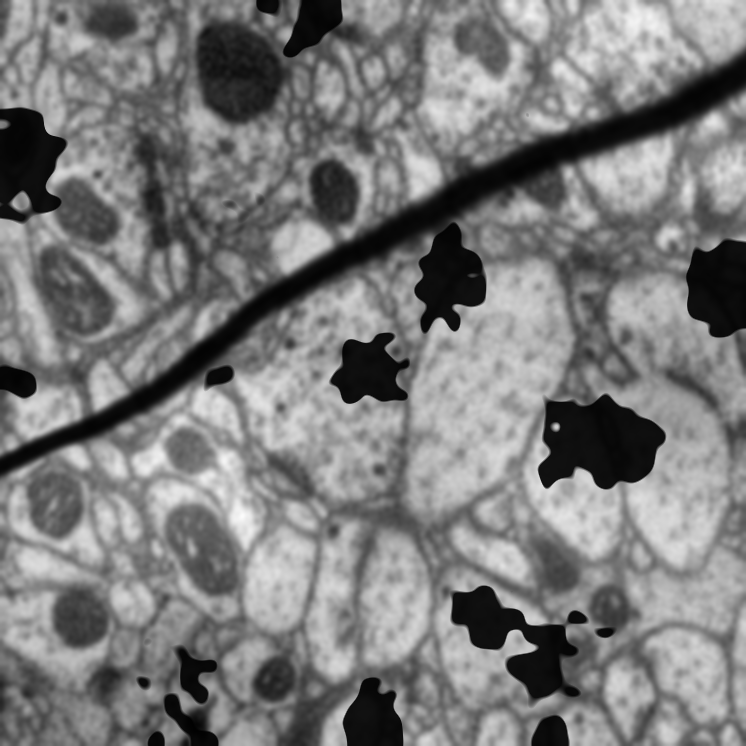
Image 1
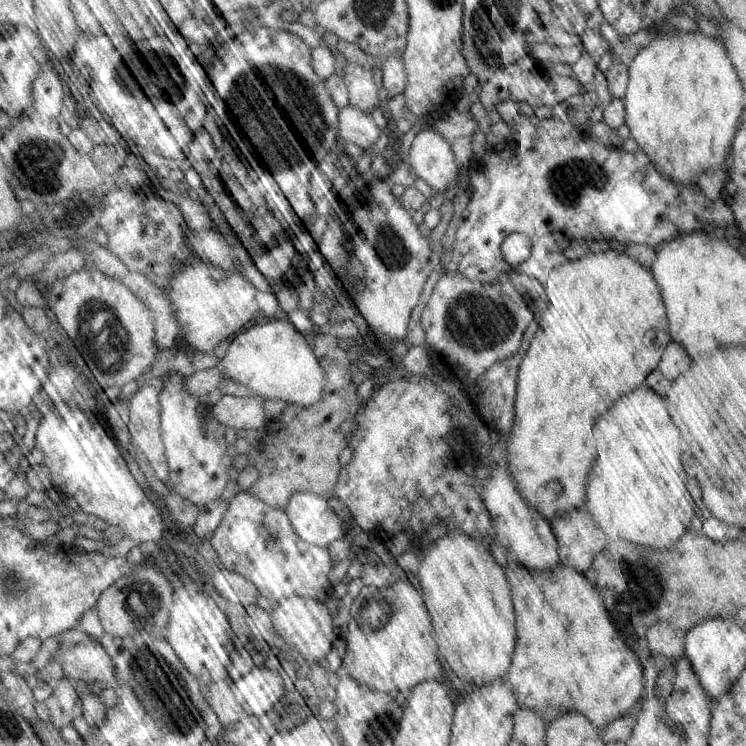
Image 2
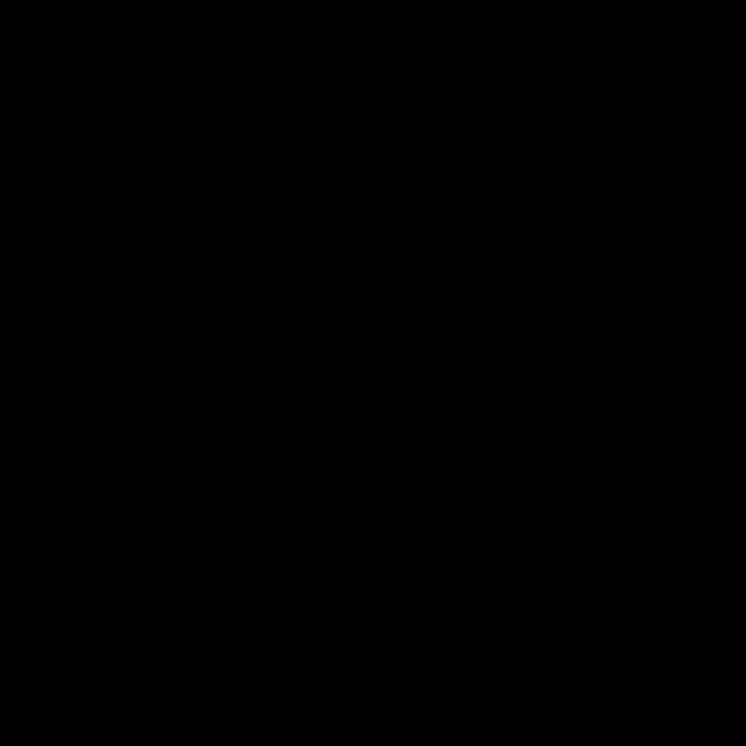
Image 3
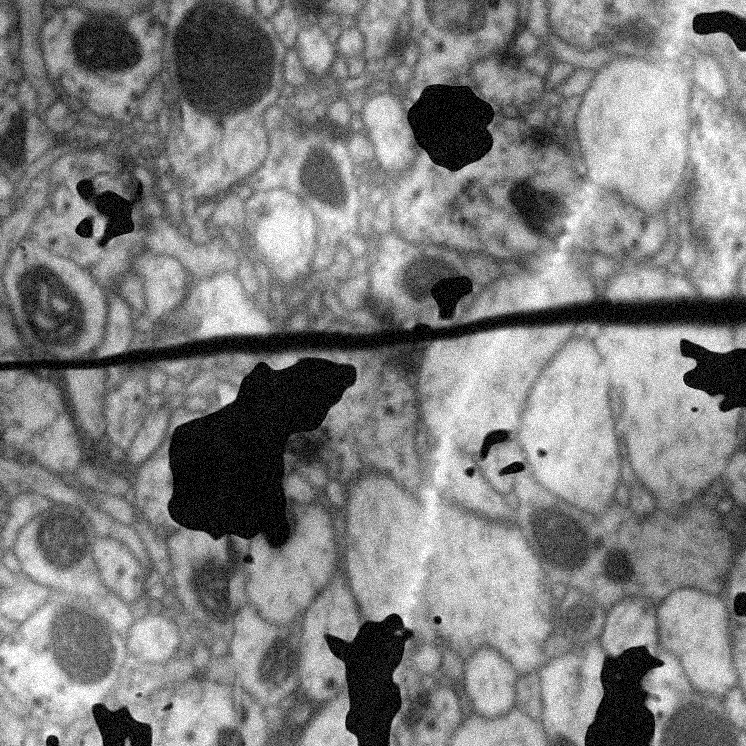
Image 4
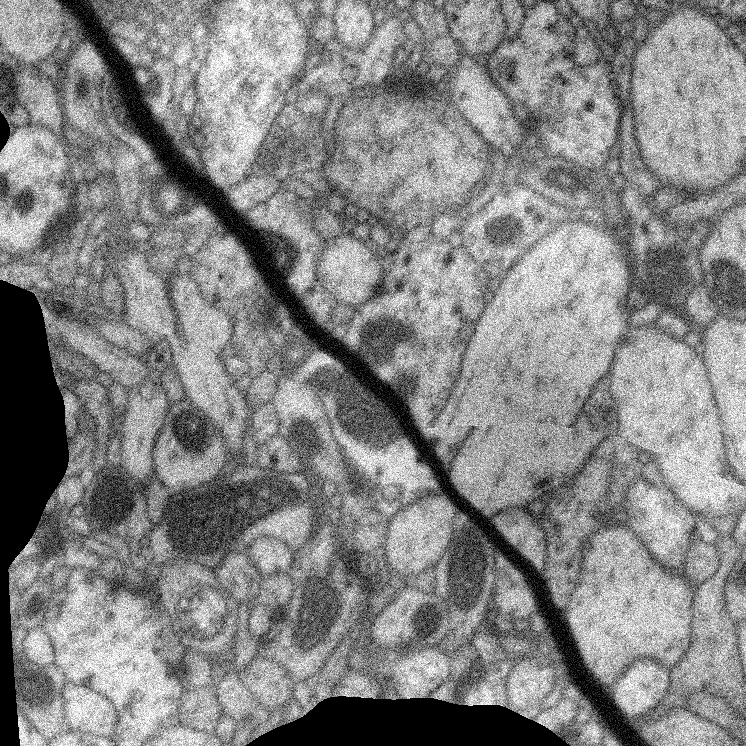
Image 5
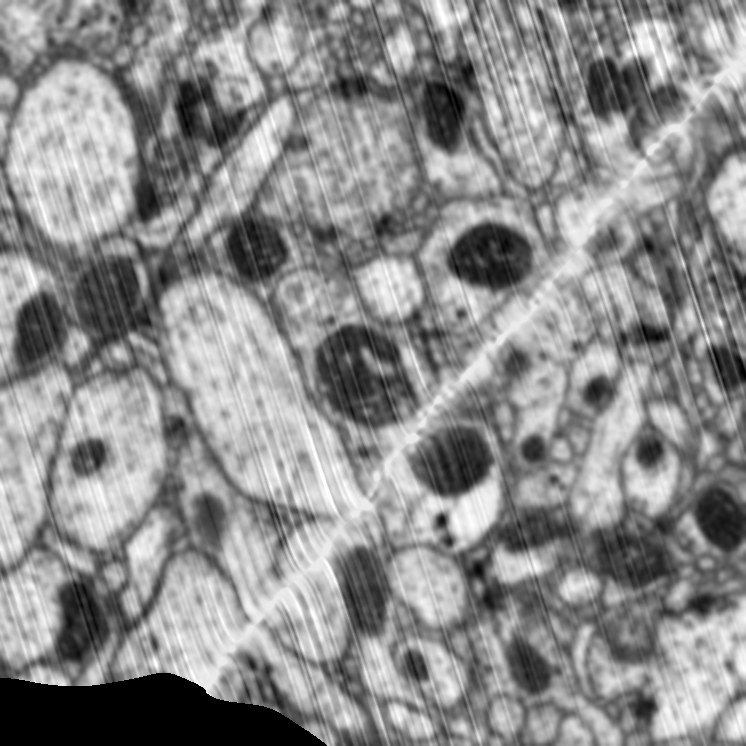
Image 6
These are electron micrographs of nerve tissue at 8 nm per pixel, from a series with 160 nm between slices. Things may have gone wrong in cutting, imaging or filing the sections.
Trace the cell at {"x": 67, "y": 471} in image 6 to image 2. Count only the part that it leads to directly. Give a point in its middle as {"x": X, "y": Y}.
{"x": 630, "y": 462}

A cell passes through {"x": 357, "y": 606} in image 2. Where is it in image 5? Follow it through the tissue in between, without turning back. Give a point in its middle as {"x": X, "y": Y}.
{"x": 417, "y": 536}

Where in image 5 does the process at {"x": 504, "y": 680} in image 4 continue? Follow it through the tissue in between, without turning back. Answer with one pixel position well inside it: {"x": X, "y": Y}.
{"x": 639, "y": 689}

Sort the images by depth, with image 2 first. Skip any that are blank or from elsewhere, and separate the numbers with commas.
2, 4, 1, 5, 6

